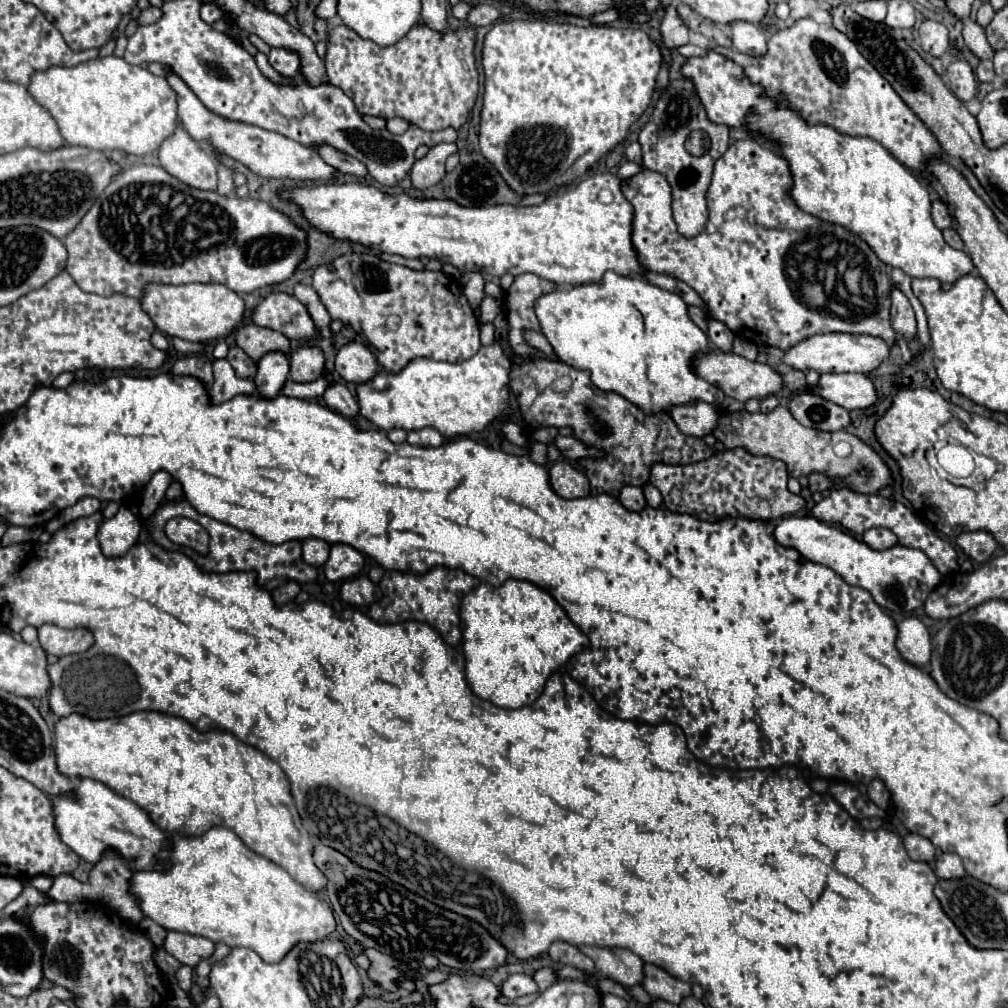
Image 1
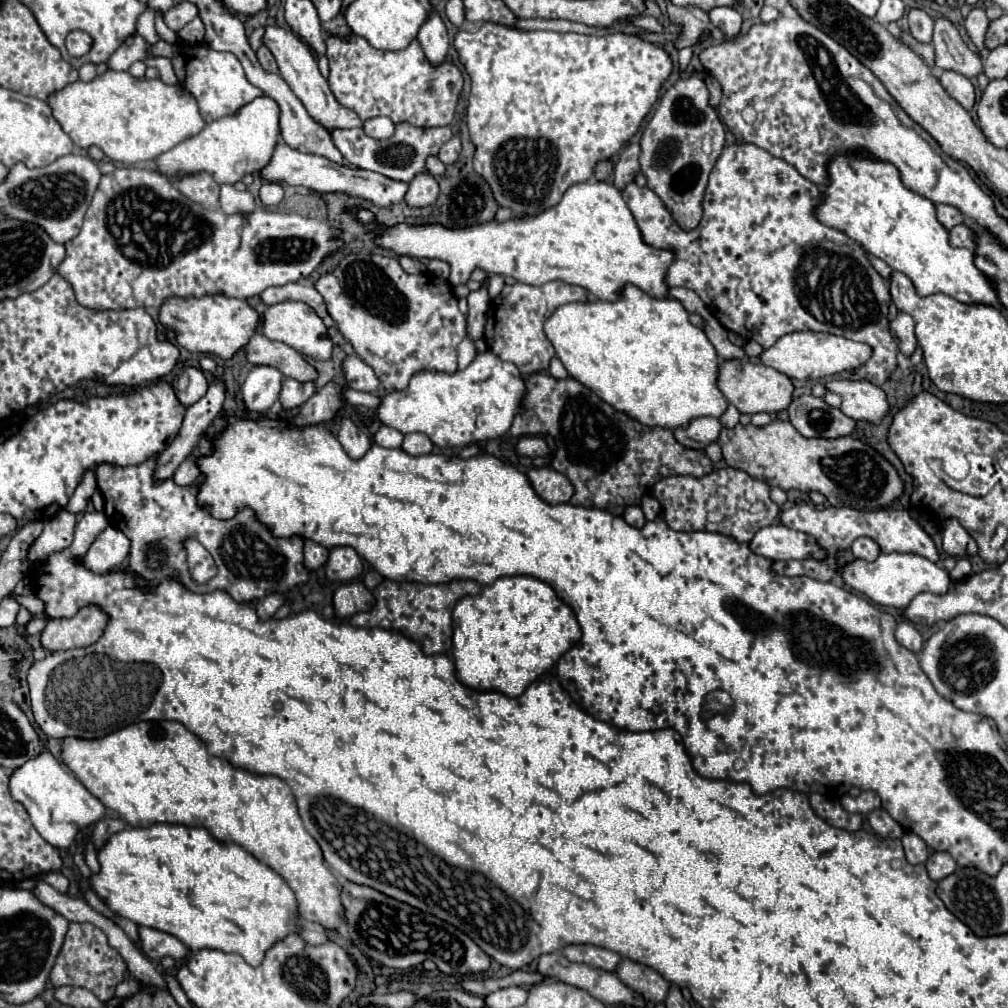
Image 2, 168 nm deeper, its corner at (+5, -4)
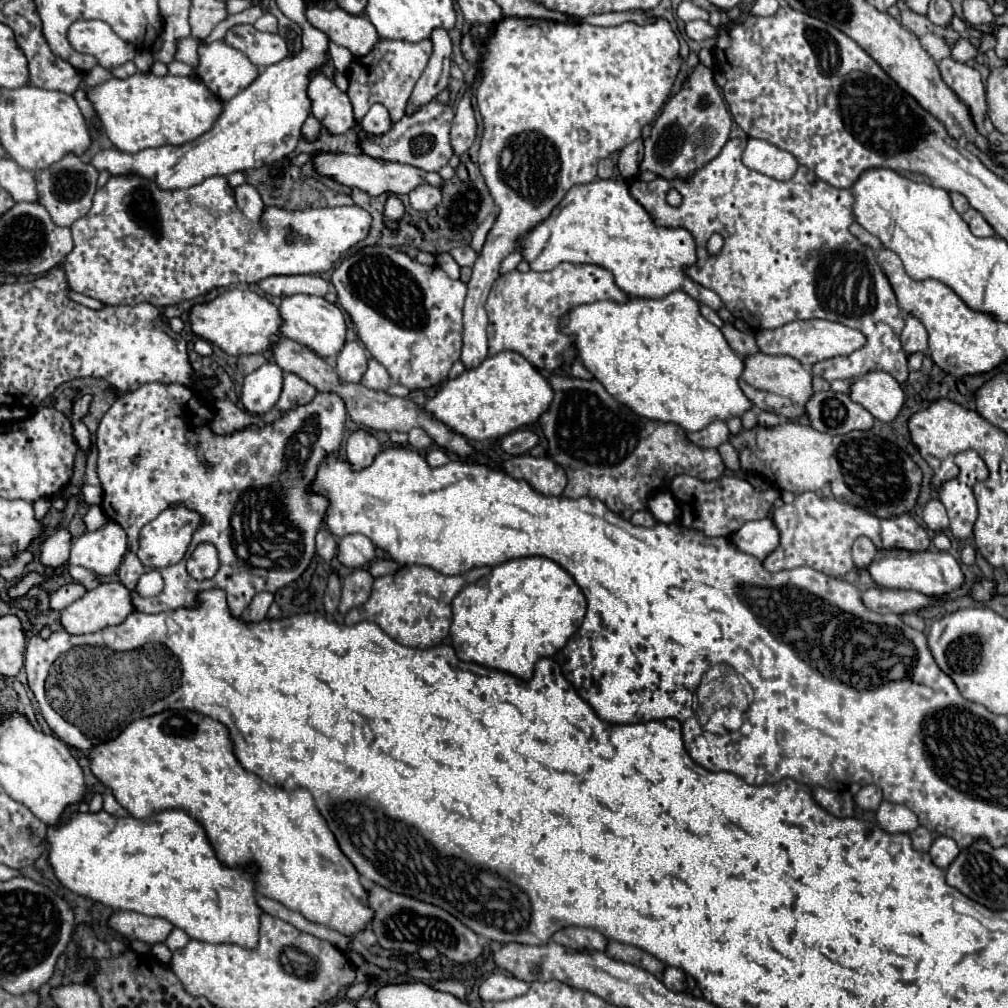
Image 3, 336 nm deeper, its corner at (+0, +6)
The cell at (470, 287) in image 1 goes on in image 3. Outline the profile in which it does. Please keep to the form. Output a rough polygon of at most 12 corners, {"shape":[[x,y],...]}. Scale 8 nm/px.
{"shape":[[491,214],[473,232],[471,246],[481,252],[497,214]]}

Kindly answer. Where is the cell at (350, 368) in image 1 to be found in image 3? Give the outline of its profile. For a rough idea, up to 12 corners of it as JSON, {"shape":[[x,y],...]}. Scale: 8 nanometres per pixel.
{"shape":[[369,360],[369,368],[361,380],[371,390],[387,390],[391,378],[387,370]]}

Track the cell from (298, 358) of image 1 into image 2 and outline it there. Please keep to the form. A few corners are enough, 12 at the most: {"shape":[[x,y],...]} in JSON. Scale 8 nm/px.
{"shape":[[282,382],[284,410],[302,406],[316,392],[314,382]]}

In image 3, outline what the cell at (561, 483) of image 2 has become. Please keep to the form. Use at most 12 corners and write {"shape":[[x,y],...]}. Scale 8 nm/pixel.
{"shape":[[513,456],[503,472],[561,496],[565,470],[545,456]]}

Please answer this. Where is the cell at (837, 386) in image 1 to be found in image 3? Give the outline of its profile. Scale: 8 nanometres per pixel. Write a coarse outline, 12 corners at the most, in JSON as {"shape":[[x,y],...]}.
{"shape":[[867,372],[849,386],[853,402],[881,422],[905,404],[887,372]]}

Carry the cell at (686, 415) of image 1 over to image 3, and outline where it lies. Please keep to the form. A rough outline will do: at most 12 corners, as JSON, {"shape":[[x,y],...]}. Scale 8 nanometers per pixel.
{"shape":[[715,420],[689,440],[699,448],[719,448],[729,440],[725,422]]}

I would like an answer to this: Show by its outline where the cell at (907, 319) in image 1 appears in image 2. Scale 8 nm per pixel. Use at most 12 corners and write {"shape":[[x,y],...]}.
{"shape":[[906,312],[890,322],[890,332],[902,354],[916,348],[914,320]]}

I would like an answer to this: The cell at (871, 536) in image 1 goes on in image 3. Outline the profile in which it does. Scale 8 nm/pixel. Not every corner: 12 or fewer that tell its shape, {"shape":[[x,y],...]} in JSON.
{"shape":[[861,536],[853,544],[853,562],[867,568],[877,548]]}

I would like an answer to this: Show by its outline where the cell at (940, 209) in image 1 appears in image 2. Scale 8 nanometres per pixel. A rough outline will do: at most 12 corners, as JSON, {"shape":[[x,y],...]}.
{"shape":[[936,204],[938,222],[946,230],[966,222],[954,206]]}

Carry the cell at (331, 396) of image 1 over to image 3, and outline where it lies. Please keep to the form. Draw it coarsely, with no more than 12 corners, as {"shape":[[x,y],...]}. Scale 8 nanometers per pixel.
{"shape":[[357,430],[347,438],[345,458],[351,470],[373,464],[381,446]]}

